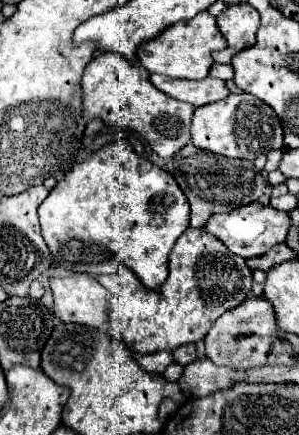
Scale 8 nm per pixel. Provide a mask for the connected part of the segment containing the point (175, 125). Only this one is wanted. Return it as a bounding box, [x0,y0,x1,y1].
[82,53,196,157]

